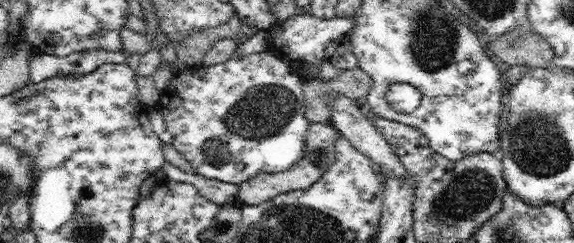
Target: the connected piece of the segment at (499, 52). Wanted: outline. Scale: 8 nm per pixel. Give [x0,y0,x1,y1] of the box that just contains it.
[486,26,554,68]

